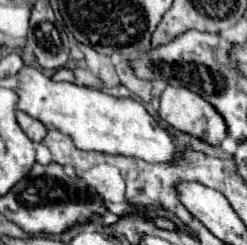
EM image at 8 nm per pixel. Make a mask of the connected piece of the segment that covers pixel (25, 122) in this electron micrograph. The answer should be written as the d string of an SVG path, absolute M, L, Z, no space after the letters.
M18 111L16 117L18 117L18 125L22 127L22 131L24 131L34 143L40 143L40 141L46 137L46 127L44 127L38 119L34 119L34 117L30 117L30 115L22 113L22 111Z

